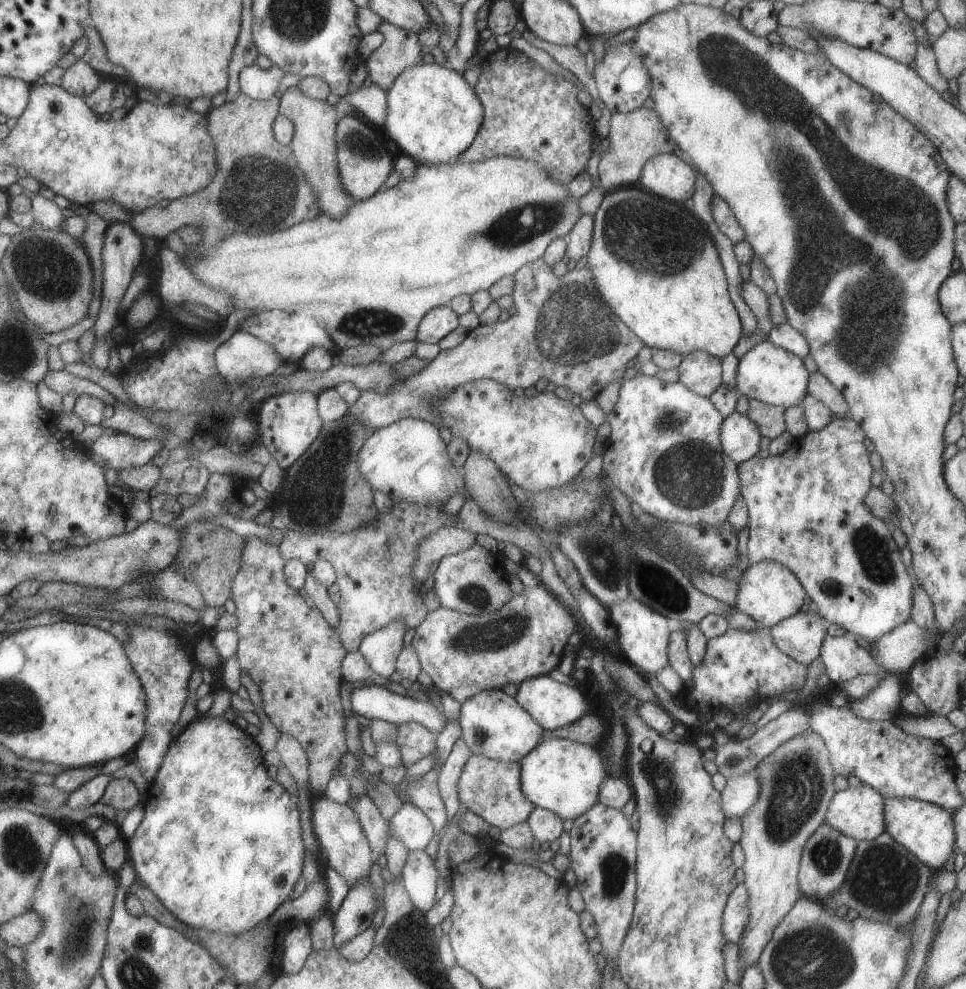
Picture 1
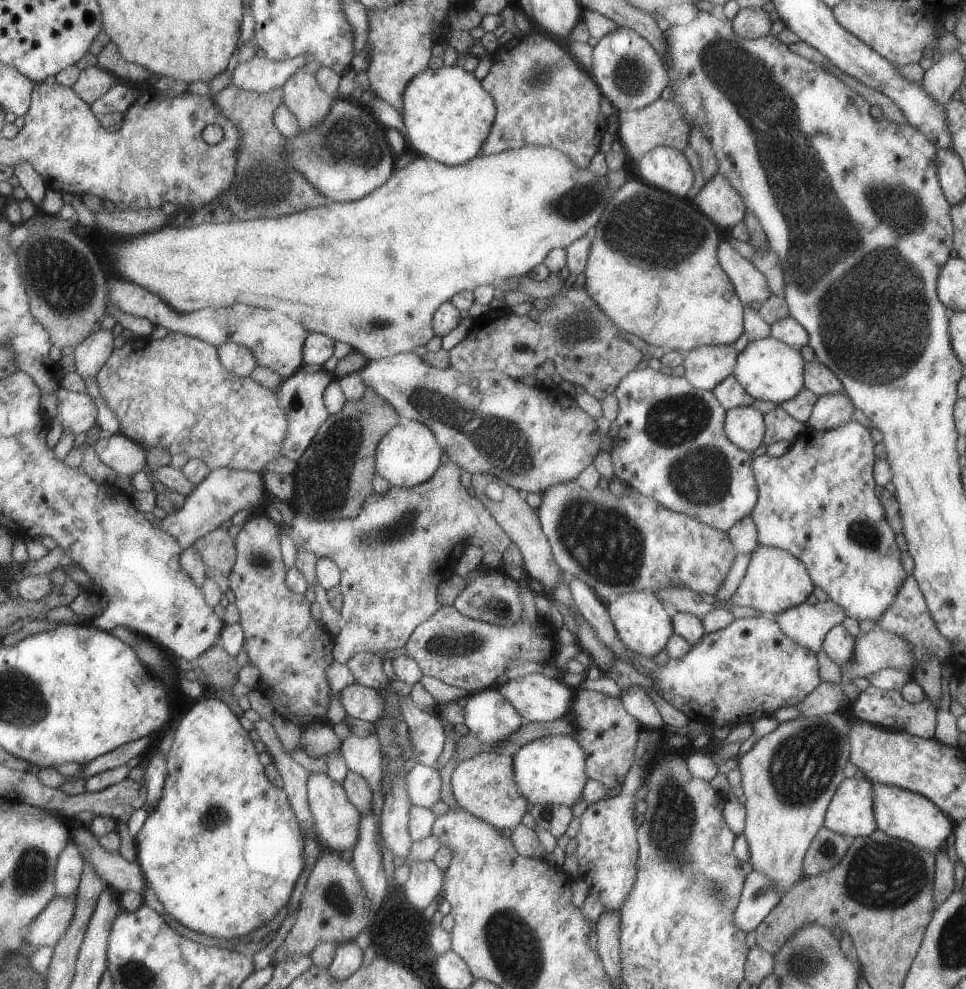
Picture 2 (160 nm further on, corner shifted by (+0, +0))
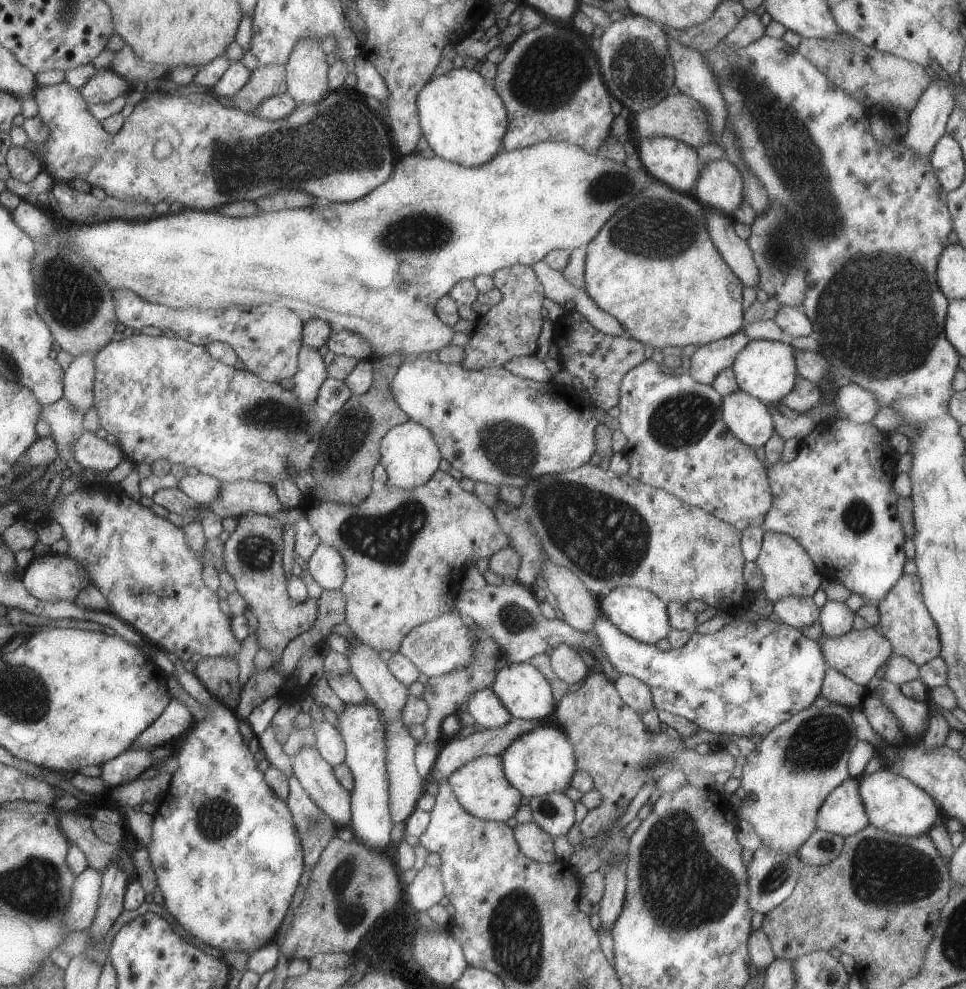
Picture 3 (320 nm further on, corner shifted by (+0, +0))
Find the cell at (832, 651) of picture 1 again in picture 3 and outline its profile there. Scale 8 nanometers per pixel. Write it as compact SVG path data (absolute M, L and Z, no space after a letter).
M827 601L818 616L823 635L836 637L845 634L852 628L856 614L843 601Z

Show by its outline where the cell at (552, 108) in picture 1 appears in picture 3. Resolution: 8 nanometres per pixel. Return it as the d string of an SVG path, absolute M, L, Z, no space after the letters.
M544 20L539 26L537 26L537 28L527 32L523 31L519 37L517 37L516 40L509 44L505 49L506 53L496 62L496 75L494 77L494 85L492 86L506 108L507 130L502 140L504 150L509 151L511 149L520 149L543 141L565 141L578 146L589 154L597 154L599 145L605 140L605 138L610 136L610 124L614 117L611 113L611 108L609 107L612 96L609 94L608 88L601 76L596 53L589 45L587 46L585 38L583 38L577 30L563 28L563 26L559 26L559 24L553 24L551 21Z

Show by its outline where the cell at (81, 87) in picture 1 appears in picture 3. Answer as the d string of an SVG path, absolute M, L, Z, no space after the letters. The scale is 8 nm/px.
M109 68L97 71L78 91L87 105L94 105L126 96L127 90L127 80Z

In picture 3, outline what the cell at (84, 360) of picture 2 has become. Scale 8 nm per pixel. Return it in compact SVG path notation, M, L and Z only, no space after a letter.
M85 353L73 358L62 380L62 397L82 415L94 403L92 384L95 369L92 356L91 353Z

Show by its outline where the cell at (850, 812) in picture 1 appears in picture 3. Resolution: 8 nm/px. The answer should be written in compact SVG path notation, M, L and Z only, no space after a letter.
M847 778L839 786L831 790L825 797L825 800L823 800L822 806L816 812L815 829L845 838L846 836L855 834L868 824L861 799L859 798L857 785L857 780Z

